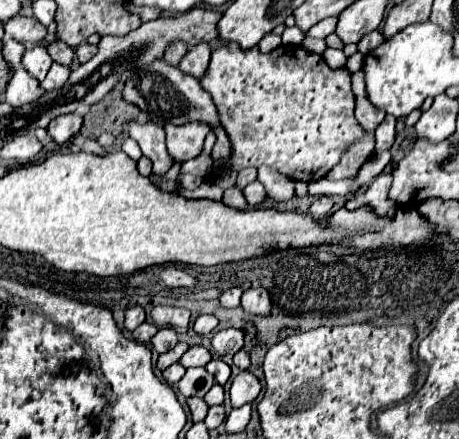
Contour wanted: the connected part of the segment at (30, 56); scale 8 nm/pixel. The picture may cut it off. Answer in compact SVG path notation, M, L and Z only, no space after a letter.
M35 46L35 48L31 48L31 50L27 50L25 54L23 54L23 66L25 66L25 70L33 76L33 78L37 78L39 82L45 78L45 74L47 74L47 70L49 70L49 66L53 64L53 60L49 58L49 54L47 54L47 48L45 46Z

